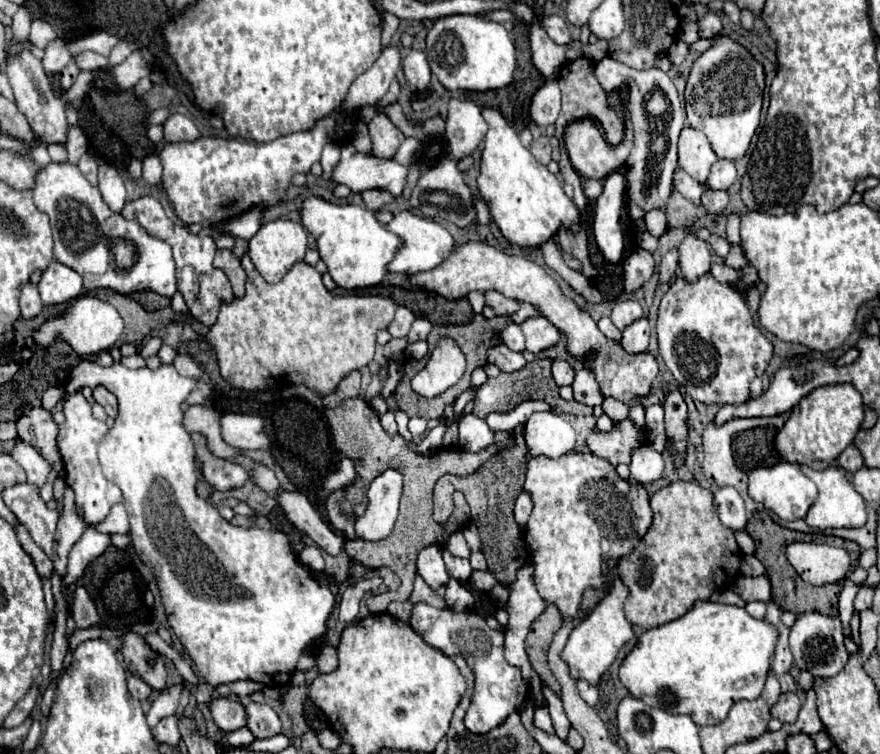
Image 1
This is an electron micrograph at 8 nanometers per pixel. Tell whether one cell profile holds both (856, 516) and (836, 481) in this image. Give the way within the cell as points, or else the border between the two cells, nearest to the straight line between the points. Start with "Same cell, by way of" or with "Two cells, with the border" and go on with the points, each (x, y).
Same cell, by way of (845, 499)

